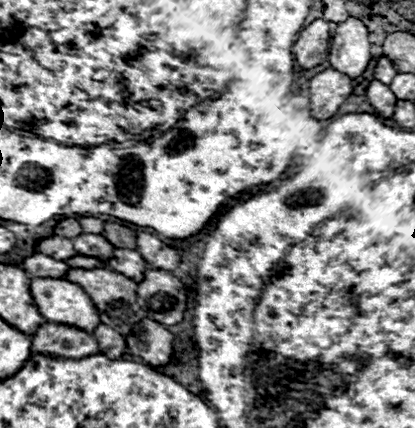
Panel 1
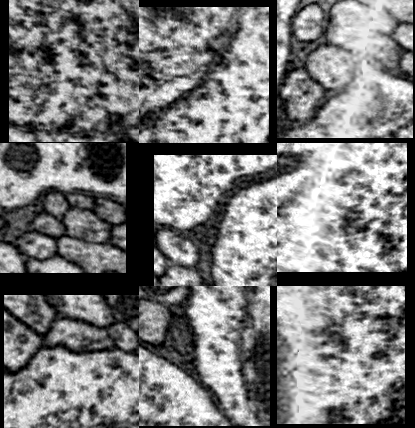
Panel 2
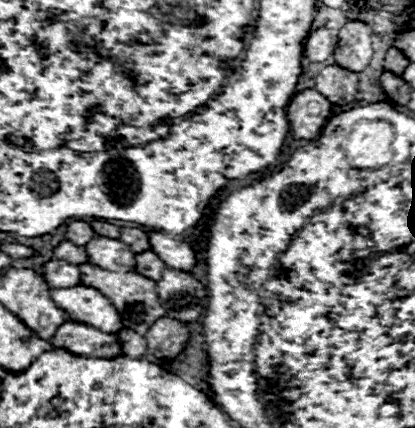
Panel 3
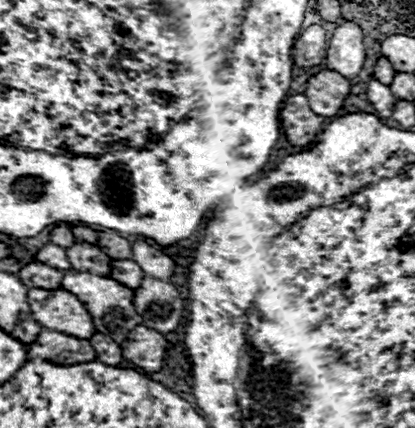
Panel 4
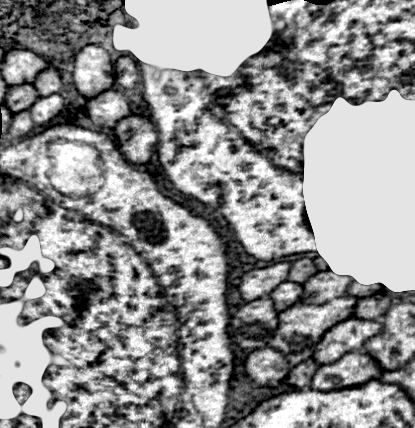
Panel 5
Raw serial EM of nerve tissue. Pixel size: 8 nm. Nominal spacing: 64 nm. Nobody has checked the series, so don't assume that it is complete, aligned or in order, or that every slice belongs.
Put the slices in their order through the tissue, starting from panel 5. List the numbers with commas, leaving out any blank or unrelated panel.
5, 3, 2, 4, 1

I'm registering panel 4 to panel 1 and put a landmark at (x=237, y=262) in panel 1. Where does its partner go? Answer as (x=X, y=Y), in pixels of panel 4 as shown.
(x=227, y=266)

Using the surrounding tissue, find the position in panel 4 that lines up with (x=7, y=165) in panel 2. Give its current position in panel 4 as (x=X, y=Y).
(x=19, y=198)

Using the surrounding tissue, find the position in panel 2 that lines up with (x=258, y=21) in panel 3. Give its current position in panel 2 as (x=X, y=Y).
(x=244, y=14)

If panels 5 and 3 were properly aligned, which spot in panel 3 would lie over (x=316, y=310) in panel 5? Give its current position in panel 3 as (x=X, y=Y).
(x=124, y=280)

